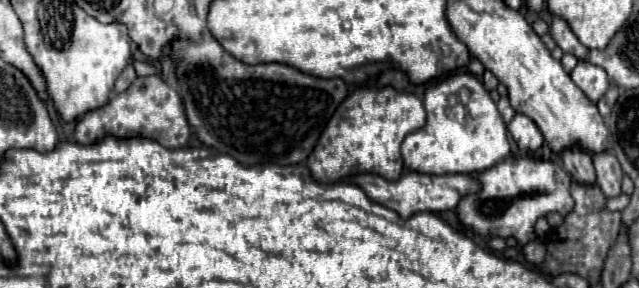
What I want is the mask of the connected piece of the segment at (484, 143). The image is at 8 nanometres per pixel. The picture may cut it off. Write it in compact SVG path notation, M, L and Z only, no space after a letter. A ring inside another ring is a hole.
M468 72L452 74L446 80L430 86L424 92L424 108L428 112L426 124L420 130L410 132L400 146L404 166L408 170L422 172L422 174L478 174L512 154L510 142L506 136L506 124L496 104L492 102L488 90L482 86L482 82L474 74L468 74Z

